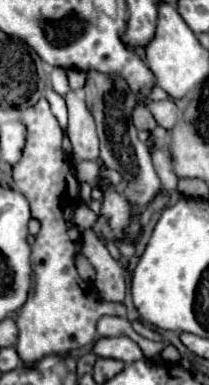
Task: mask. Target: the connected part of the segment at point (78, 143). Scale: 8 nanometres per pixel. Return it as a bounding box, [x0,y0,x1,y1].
[65,91,99,161]

